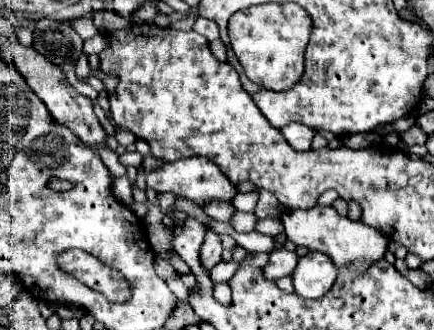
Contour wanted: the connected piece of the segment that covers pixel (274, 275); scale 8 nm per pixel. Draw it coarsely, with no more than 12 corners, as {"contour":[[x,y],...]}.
{"contour":[[273,251],[263,277],[277,281],[297,267],[295,251]]}

